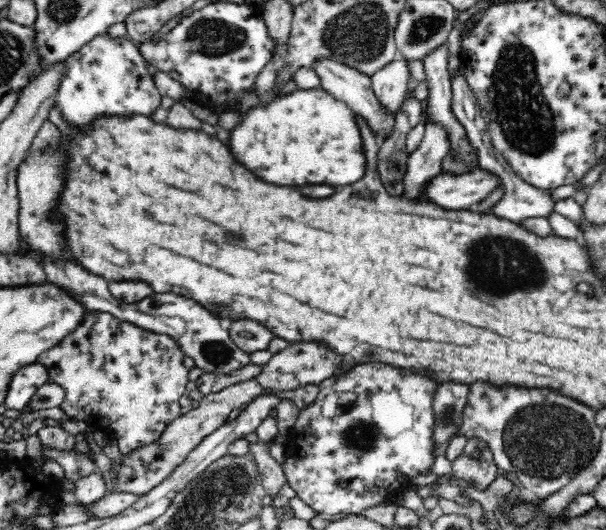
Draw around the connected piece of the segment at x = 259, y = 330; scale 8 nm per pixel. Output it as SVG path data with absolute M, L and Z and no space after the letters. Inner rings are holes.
M237 319L226 323L229 336L244 353L253 353L259 350L265 350L269 342L276 336L269 327L251 320Z

